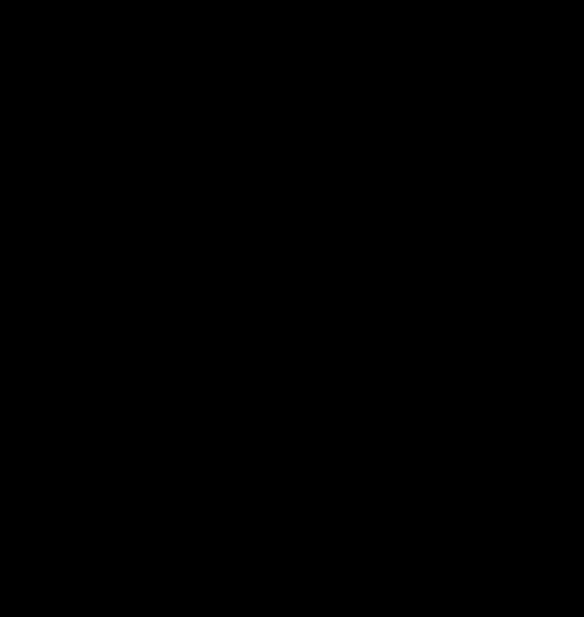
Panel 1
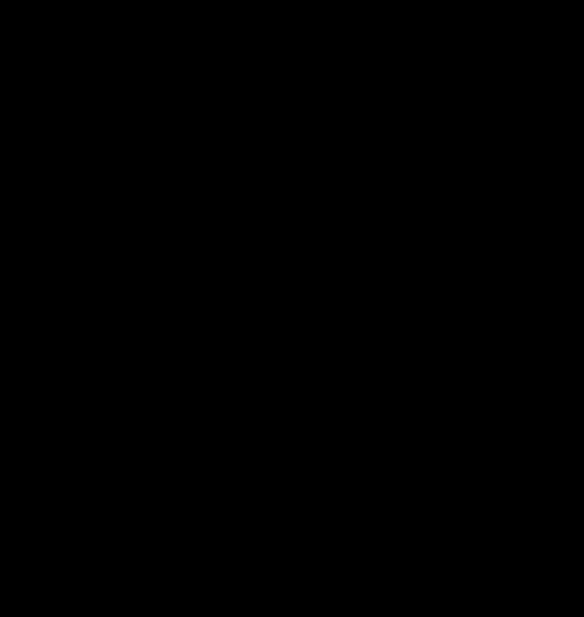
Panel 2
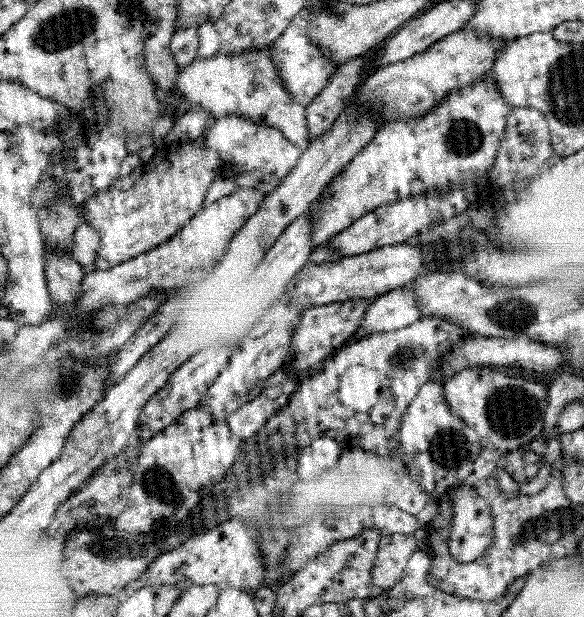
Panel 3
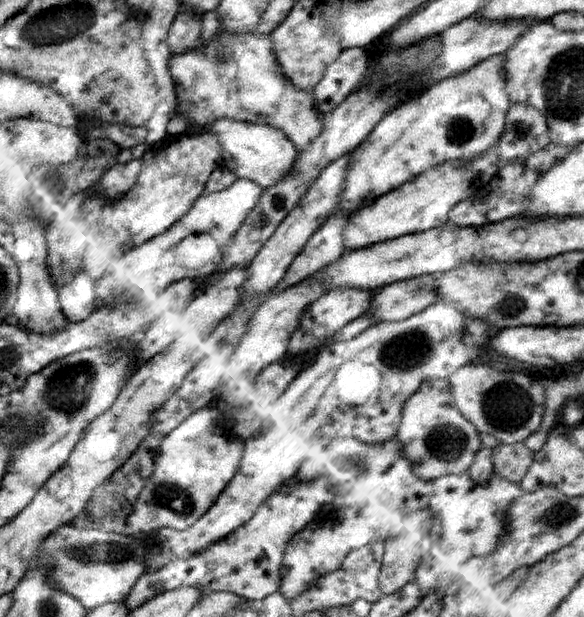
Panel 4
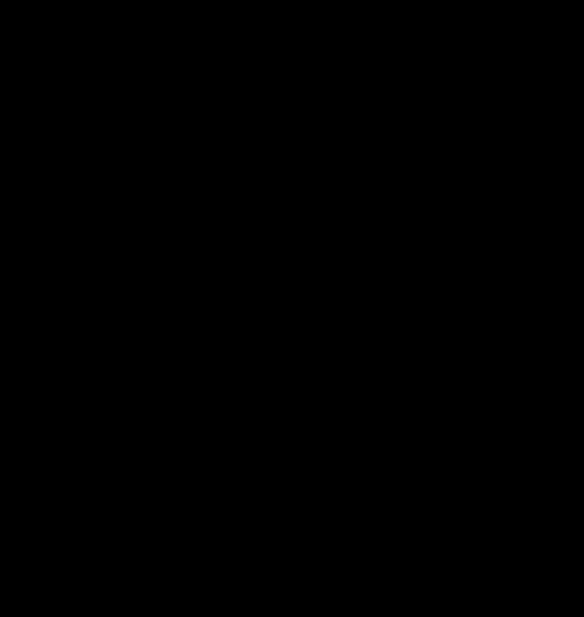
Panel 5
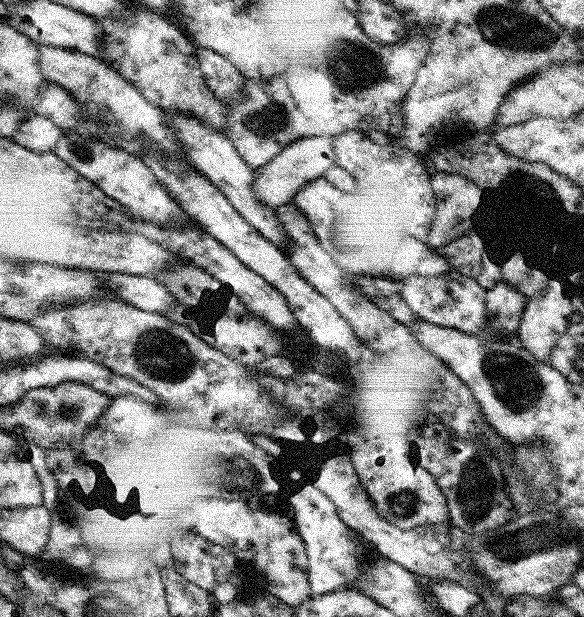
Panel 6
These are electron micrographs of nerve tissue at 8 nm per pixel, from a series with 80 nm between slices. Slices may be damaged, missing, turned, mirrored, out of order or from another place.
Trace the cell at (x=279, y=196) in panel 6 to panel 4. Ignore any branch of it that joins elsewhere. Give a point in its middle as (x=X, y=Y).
(x=263, y=154)

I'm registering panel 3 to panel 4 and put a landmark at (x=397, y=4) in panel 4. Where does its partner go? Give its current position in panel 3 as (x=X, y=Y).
(x=403, y=9)

